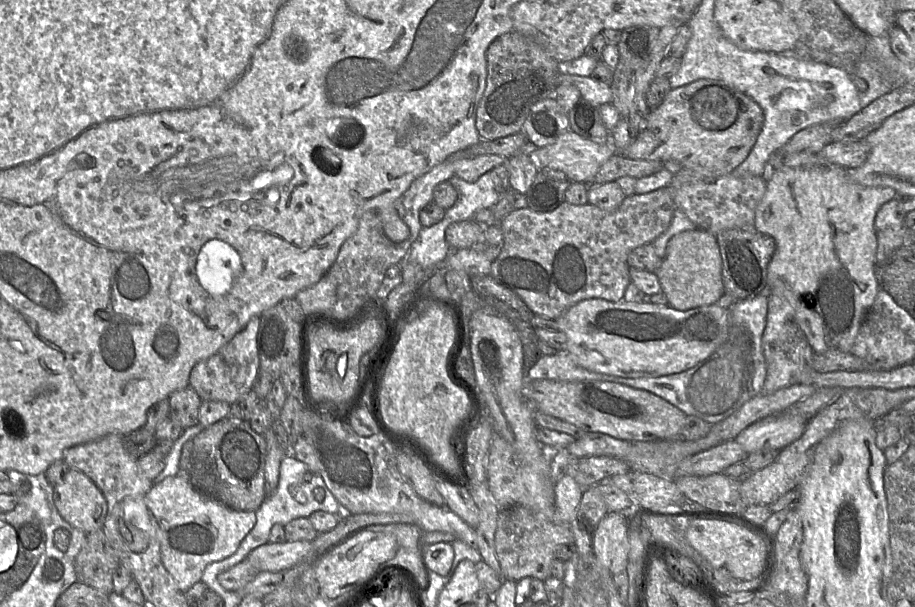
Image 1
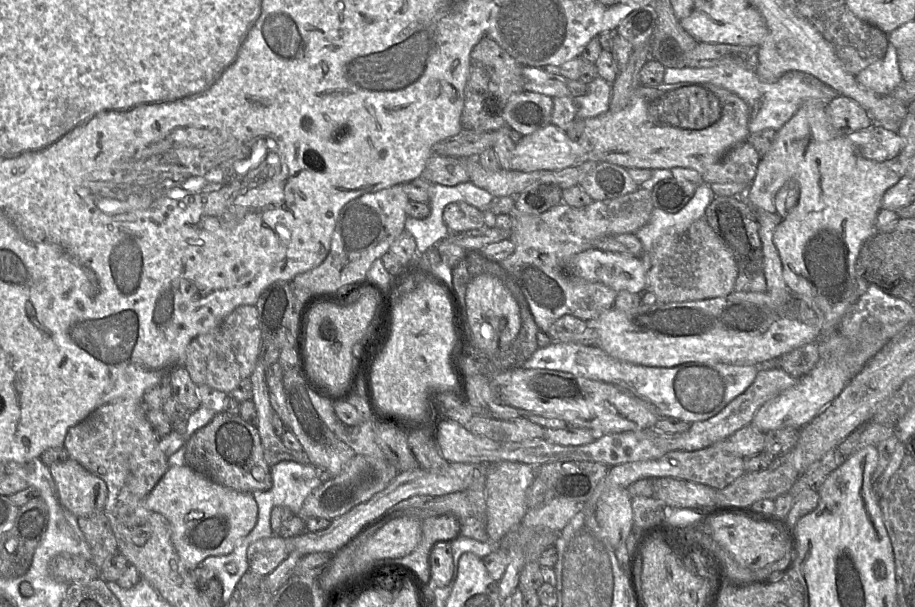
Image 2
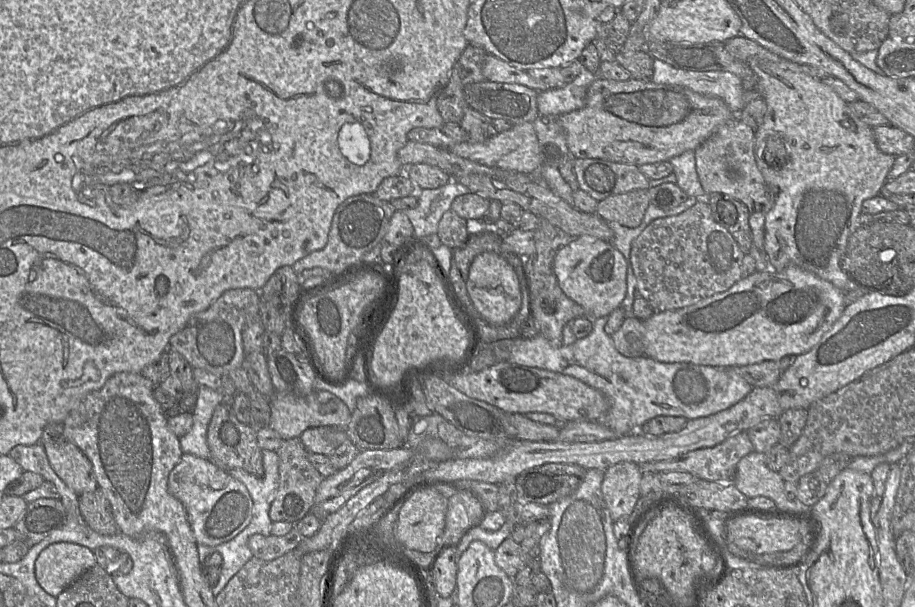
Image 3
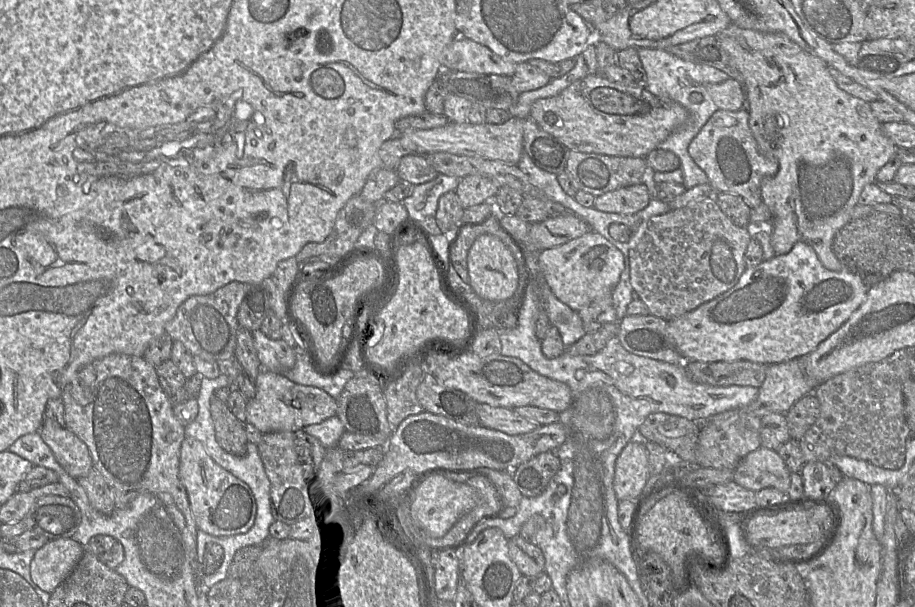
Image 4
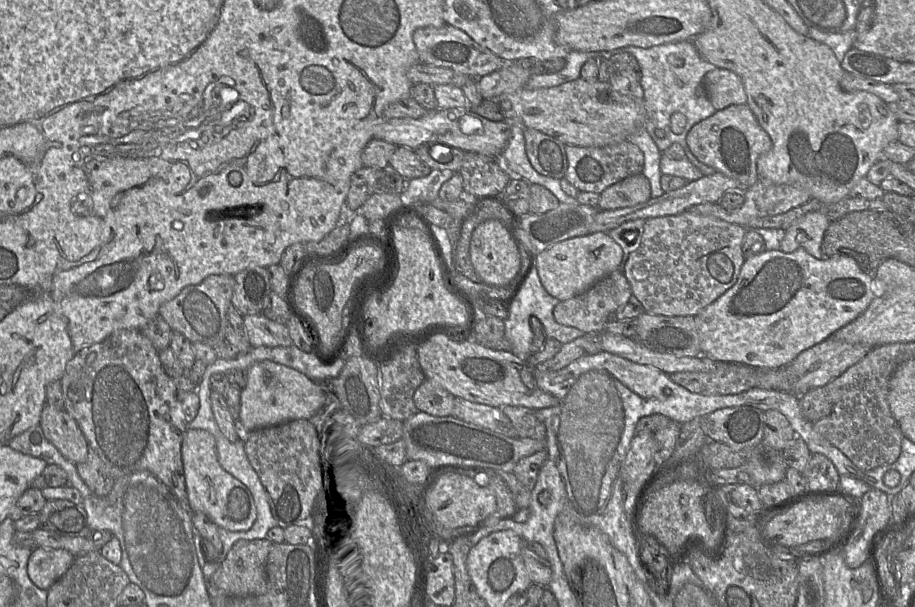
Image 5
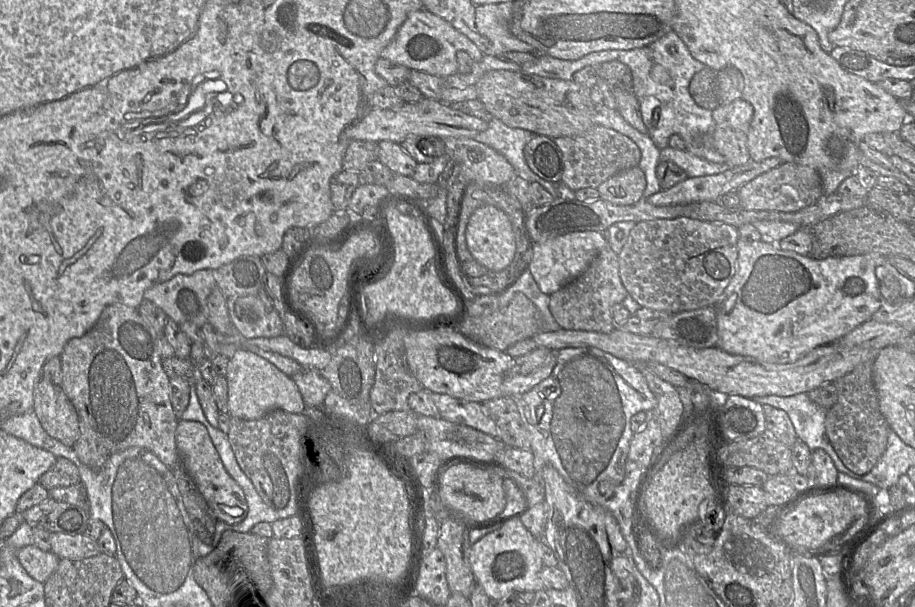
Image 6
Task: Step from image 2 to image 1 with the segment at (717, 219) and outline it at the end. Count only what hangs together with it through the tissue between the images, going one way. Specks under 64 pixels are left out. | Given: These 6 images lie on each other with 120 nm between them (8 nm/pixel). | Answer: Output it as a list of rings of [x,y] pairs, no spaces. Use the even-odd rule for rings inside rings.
[[[728,229],[716,234],[722,259],[722,277],[725,292],[737,300],[755,297],[762,293],[767,284],[768,265],[775,252],[775,241],[758,231]]]

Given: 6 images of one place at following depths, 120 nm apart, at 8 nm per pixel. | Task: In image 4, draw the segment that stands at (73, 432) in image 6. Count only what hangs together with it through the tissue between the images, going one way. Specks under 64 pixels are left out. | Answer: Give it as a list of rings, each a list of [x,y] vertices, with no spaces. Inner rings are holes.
[[[46,420],[41,425],[40,435],[68,475],[79,479],[92,470],[93,461],[88,447],[65,426]]]

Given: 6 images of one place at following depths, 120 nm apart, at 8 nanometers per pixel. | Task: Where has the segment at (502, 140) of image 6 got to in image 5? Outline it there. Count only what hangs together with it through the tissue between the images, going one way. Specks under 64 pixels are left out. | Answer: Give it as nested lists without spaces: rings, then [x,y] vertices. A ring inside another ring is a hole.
[[[520,124],[511,125],[511,134],[503,151],[495,158],[510,179],[520,178],[528,184],[537,184],[550,191],[562,204],[578,204],[577,200],[565,194],[560,180],[539,174],[530,164],[525,151],[524,128]]]

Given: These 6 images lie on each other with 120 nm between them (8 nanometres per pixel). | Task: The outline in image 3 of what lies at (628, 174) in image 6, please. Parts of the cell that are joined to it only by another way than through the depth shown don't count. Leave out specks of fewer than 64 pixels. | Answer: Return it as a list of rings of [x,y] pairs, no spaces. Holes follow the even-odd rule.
[[[633,190],[599,201],[596,214],[605,221],[633,228],[640,224],[649,204],[648,190]]]

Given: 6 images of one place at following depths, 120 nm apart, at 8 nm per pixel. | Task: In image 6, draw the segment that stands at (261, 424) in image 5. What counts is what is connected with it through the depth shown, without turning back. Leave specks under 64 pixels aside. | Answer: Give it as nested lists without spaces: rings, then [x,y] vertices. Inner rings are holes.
[[[237,349],[230,358],[226,378],[230,416],[257,420],[275,410],[293,414],[306,413],[306,405],[292,377],[253,352]]]

